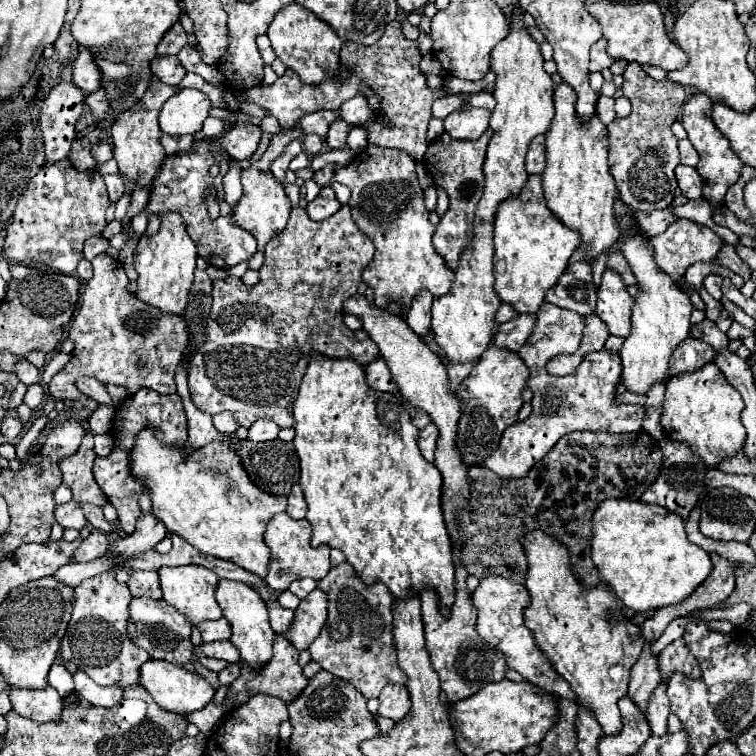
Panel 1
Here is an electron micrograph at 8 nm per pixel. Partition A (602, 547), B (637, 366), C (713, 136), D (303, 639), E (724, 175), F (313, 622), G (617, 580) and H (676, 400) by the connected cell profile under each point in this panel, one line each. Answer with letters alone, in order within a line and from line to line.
A G
B
C E
D F
H

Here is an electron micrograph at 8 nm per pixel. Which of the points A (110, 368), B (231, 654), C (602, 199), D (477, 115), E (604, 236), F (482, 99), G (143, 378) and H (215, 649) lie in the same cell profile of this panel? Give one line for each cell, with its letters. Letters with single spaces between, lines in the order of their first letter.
A G
B H
C E
D
F

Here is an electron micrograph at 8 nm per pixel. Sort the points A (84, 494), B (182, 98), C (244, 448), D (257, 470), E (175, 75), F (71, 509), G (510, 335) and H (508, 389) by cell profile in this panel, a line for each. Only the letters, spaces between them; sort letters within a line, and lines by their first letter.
A
B
C D
E
F
G
H

